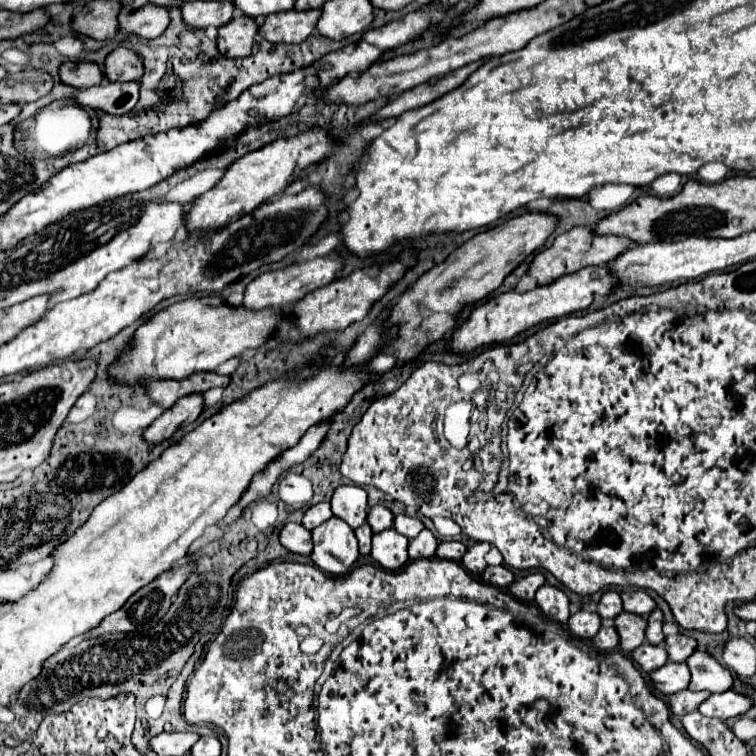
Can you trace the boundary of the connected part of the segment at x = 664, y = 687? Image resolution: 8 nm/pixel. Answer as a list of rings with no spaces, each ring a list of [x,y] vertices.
[[[668,662],[666,666],[654,670],[650,674],[654,686],[662,692],[662,694],[676,694],[676,692],[682,692],[690,686],[690,670],[686,664],[674,664],[674,662]]]

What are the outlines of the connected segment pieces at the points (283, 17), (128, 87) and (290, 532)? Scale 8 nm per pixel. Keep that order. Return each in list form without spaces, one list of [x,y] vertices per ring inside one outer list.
[[[320,8],[316,10],[286,10],[280,14],[270,14],[264,18],[260,26],[260,34],[270,42],[284,42],[284,44],[298,44],[304,42],[314,30],[320,18]]]
[[[102,82],[74,94],[80,106],[104,110],[108,114],[128,114],[140,100],[140,82]]]
[[[294,522],[284,524],[280,532],[280,542],[282,546],[286,546],[290,552],[296,552],[296,554],[312,552],[312,534],[302,524],[294,524]]]

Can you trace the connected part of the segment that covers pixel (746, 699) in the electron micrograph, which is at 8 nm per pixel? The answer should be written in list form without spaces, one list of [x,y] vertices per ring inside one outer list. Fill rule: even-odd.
[[[734,688],[726,690],[722,694],[712,694],[700,704],[700,712],[710,718],[720,718],[720,720],[730,720],[736,716],[746,714],[752,708],[752,698],[748,694],[740,694]]]

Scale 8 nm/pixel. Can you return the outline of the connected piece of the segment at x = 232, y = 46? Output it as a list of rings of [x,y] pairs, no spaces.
[[[238,12],[232,18],[232,22],[228,22],[226,26],[220,28],[220,32],[218,32],[218,50],[222,54],[226,54],[228,58],[244,58],[244,56],[248,56],[252,52],[254,44],[256,44],[256,26],[258,26],[256,18],[248,18],[246,14]]]

